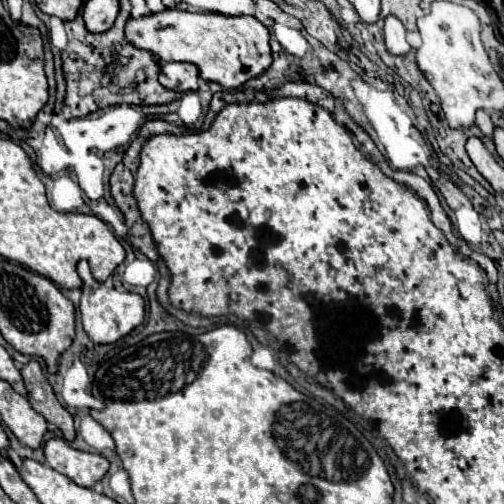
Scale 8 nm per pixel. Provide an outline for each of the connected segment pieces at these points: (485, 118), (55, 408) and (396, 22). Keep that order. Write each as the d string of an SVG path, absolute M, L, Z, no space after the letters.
M479 110L479 114L477 114L477 126L479 126L479 130L485 136L493 134L493 122L491 122L491 118L489 118L489 114L485 110Z
M31 360L23 370L23 380L25 380L25 388L27 388L27 398L31 402L31 406L41 414L45 416L47 422L55 424L65 440L75 440L75 428L73 428L73 416L59 404L57 396L53 394L53 388L51 384L47 382L39 362Z
M387 16L385 18L385 26L383 26L383 34L385 34L385 46L387 46L387 50L391 54L403 56L403 54L407 54L411 50L411 46L405 40L407 30L403 28L403 24L401 24L399 18Z

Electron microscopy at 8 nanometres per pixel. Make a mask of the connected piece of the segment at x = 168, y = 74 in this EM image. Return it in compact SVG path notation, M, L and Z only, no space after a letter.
M167 62L161 64L159 82L175 92L187 92L199 88L199 70L195 64L187 62Z

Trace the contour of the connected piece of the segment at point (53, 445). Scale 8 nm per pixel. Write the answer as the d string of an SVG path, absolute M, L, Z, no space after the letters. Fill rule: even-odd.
M61 438L47 440L43 452L53 470L69 476L75 484L85 488L93 488L93 484L97 484L109 470L109 460L105 456L75 450Z

